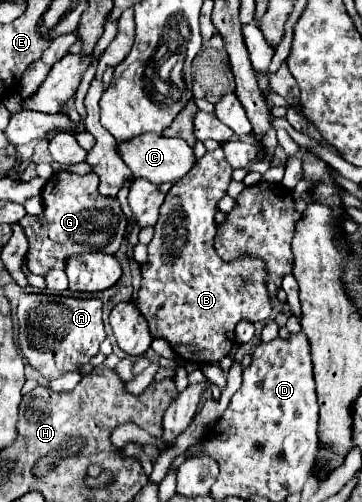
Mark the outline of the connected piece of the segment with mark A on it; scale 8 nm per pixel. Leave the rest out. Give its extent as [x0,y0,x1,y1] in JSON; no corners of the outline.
[16,292,106,382]

